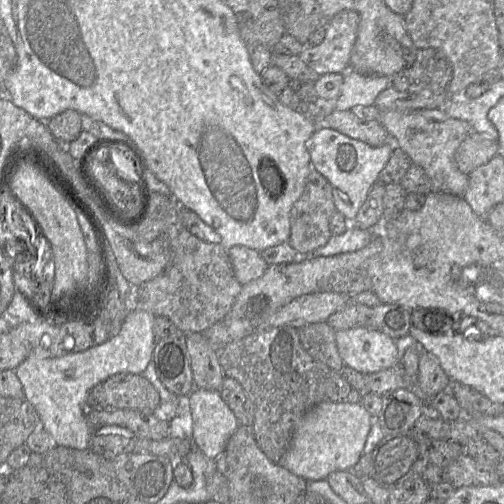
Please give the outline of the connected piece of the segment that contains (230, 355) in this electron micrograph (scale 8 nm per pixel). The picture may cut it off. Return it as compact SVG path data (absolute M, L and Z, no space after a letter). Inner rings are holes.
M280 326L266 331L257 331L216 350L225 377L236 379L251 399L255 408L252 425L255 440L263 453L276 464L279 464L287 453L297 424L311 408L321 402L361 402L361 392L353 388L340 372L314 359L303 348L298 328L293 326Z

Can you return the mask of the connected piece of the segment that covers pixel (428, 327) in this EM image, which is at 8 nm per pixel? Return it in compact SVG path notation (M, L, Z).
M441 308L412 310L412 326L430 335L449 335L458 331L463 315Z

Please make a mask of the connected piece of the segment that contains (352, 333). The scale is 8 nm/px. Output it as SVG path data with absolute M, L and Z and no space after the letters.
M363 327L339 330L335 339L344 364L361 373L369 375L399 364L396 340L380 331Z

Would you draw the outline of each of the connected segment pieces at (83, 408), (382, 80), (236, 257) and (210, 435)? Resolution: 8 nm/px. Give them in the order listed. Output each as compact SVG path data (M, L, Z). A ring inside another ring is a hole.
M136 308L127 315L120 331L105 342L60 357L50 356L47 350L36 347L15 369L25 399L33 405L39 415L40 426L53 437L57 445L78 450L89 448L94 430L87 421L90 390L115 374L142 374L146 370L156 344L154 319L152 313Z
M351 69L343 73L343 83L340 94L335 99L320 100L322 119L334 111L349 111L356 106L371 106L377 96L392 84L392 78L383 75L363 75Z
M233 246L228 254L235 277L241 285L261 277L269 267L258 251L245 246Z
M195 388L185 400L192 419L192 440L208 458L216 460L240 425L219 391Z

